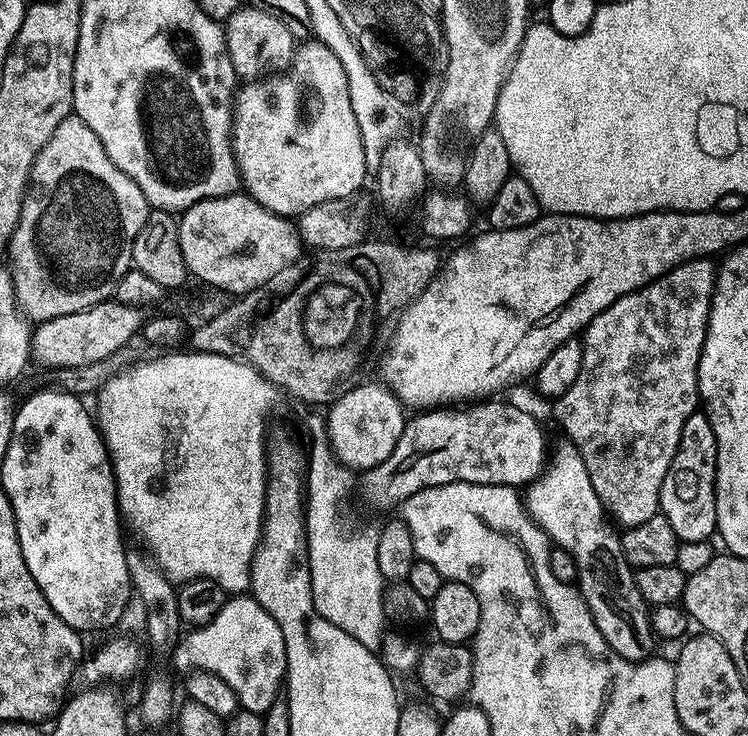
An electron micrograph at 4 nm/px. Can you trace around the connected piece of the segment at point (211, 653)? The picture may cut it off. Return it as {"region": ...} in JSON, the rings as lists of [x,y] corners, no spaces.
{"region":[[[248,594],[233,595],[225,599],[222,610],[218,610],[218,614],[206,627],[189,631],[187,634],[189,636],[185,640],[183,637],[179,641],[174,652],[175,658],[184,664],[192,664],[188,666],[193,669],[222,678],[222,682],[226,682],[226,686],[234,690],[236,703],[243,711],[263,714],[270,710],[272,703],[281,695],[282,685],[286,680],[288,655],[284,649],[284,639],[278,622],[274,622],[274,618],[270,618],[270,614],[262,610],[259,602]]]}

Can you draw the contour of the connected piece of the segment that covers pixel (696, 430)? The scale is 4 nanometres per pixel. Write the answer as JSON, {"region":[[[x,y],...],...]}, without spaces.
{"region":[[[697,410],[686,418],[686,426],[682,426],[682,438],[678,438],[678,450],[670,462],[670,470],[666,470],[666,478],[660,491],[660,512],[674,526],[677,540],[686,543],[707,541],[710,534],[716,532],[716,439],[714,430],[710,430],[710,422],[703,411]]]}

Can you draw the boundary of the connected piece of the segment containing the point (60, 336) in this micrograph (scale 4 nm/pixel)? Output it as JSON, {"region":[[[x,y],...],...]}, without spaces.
{"region":[[[110,299],[86,311],[43,320],[32,332],[29,352],[31,361],[44,368],[60,368],[62,372],[79,370],[92,363],[103,365],[119,348],[124,348],[131,342],[135,332],[137,335],[136,316],[137,309]]]}

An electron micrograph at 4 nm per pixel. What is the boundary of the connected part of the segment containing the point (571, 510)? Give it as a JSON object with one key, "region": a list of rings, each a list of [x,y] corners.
{"region":[[[560,438],[556,449],[553,452],[551,449],[546,467],[535,480],[527,485],[526,491],[528,491],[526,511],[531,516],[533,524],[537,524],[544,531],[545,536],[555,547],[572,555],[580,599],[586,602],[602,638],[606,638],[608,647],[627,660],[649,659],[653,655],[652,640],[654,641],[649,605],[645,603],[636,585],[632,565],[626,562],[622,554],[620,536],[618,532],[615,532],[617,529],[610,523],[598,494],[594,494],[594,486],[590,486],[590,474],[586,474],[586,462],[582,462],[582,454],[578,454],[571,440]]]}

